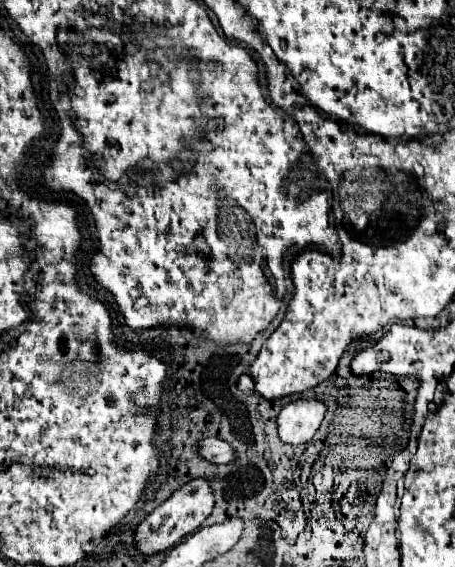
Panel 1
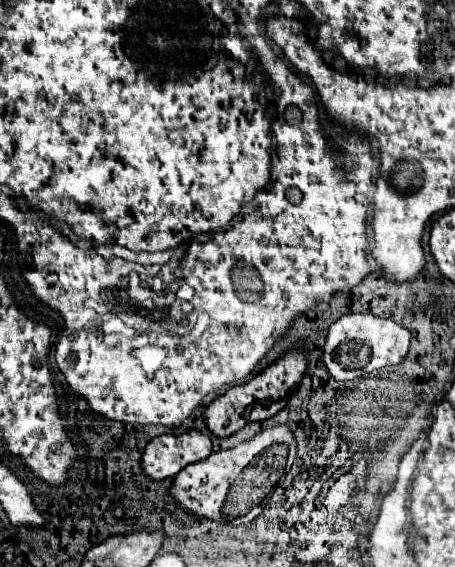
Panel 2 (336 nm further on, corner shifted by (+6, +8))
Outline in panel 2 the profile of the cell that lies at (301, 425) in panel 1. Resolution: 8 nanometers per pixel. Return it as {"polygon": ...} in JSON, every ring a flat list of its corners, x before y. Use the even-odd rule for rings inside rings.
{"polygon":[[274,425,274,427,268,427,268,429,262,429,260,433,256,433,256,437,232,447,232,449,222,449,222,451,216,451,212,453,210,457,206,457,204,461,198,461,198,463,192,463,188,467,184,467,176,479,174,479,174,485,172,485,172,495,174,499,188,511,192,511,194,515,198,517,208,517,208,519,214,519,214,521,228,521,228,517,224,515,224,503,226,503,226,495,234,483,234,479,242,473,242,469,260,453,264,451,268,445,272,443,286,443,290,453,288,453,288,467,294,463,296,459,296,451,298,451,298,445,296,445,296,437,292,433,292,429,288,425]]}

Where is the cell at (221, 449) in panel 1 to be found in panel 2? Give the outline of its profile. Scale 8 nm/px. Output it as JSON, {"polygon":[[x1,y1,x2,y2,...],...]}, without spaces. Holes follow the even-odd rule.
{"polygon":[[198,429,166,433,150,441,144,451,142,467,150,479,166,479,180,473,190,463,202,461,212,453,212,441]]}

